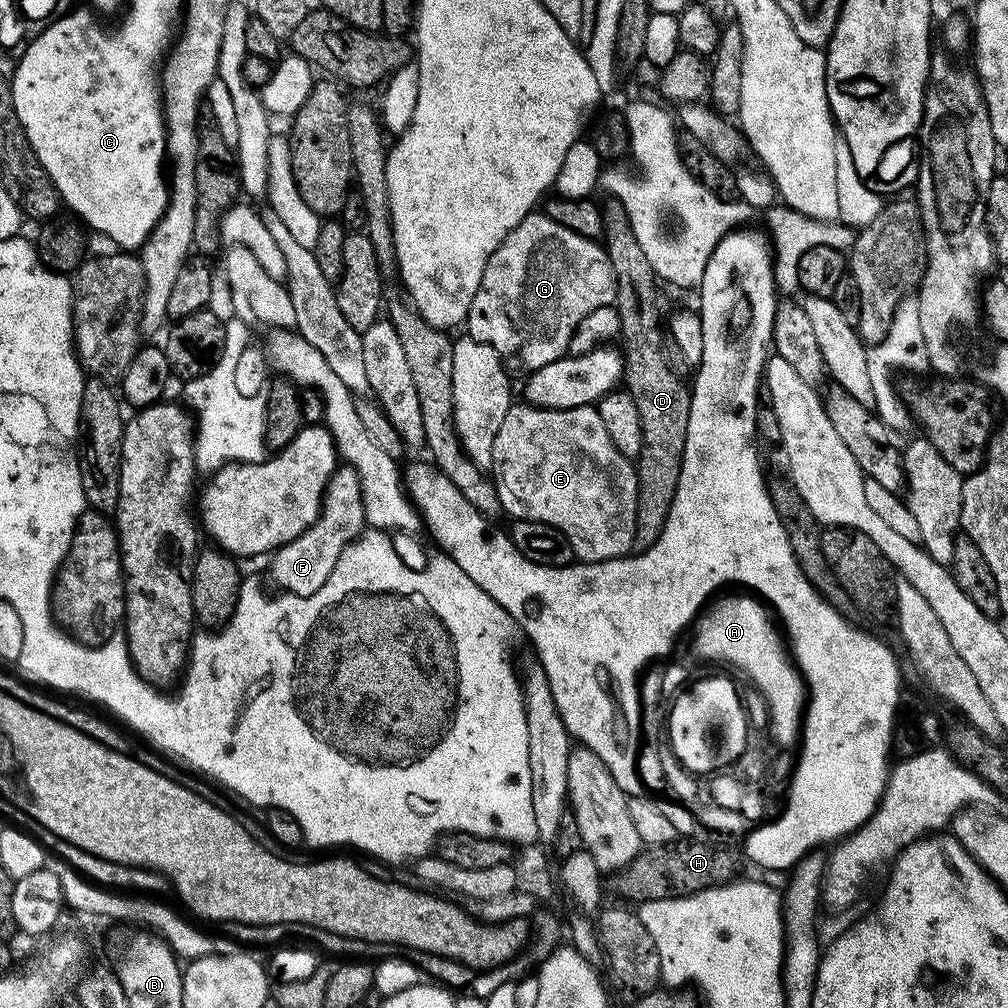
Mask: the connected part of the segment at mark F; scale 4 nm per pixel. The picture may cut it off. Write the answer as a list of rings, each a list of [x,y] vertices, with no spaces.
[[[337,467],[324,489],[324,499],[320,505],[320,515],[306,531],[289,544],[284,544],[271,553],[272,580],[289,596],[309,596],[314,594],[330,578],[338,558],[349,543],[365,531],[366,513],[364,499],[360,493],[360,479],[354,469]]]

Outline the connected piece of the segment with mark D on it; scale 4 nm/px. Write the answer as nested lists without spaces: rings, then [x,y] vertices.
[[[617,202],[610,204],[609,208],[604,208],[602,212],[603,239],[608,240],[608,261],[612,263],[616,275],[617,293],[614,306],[620,312],[622,340],[625,340],[628,346],[628,352],[626,350],[623,353],[622,380],[638,406],[638,418],[642,422],[644,435],[644,445],[640,448],[636,464],[636,476],[640,479],[636,503],[636,538],[641,545],[648,546],[663,530],[668,521],[670,506],[674,502],[684,457],[690,388],[672,373],[672,368],[664,357],[663,344],[664,338],[666,342],[666,336],[664,332],[660,333],[662,318],[660,322],[660,300],[656,297],[657,276],[646,262],[642,246],[631,232],[624,208]]]

